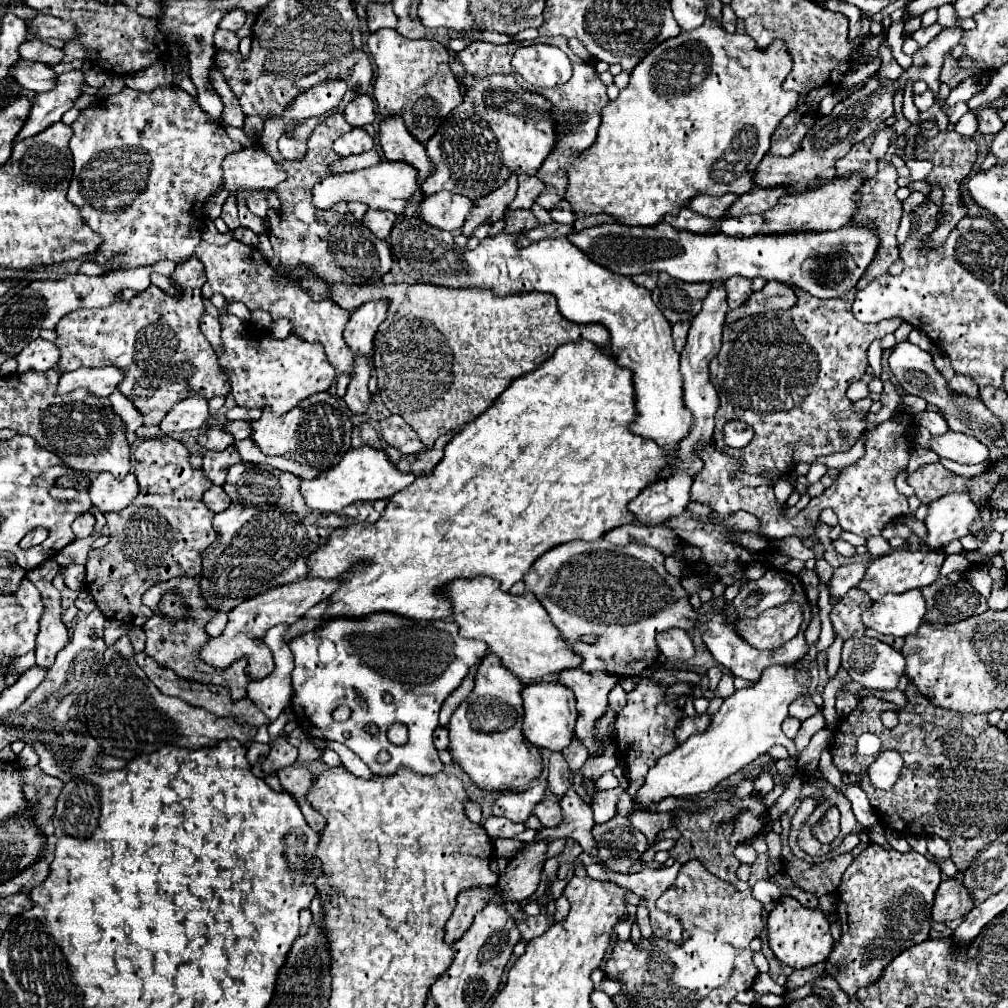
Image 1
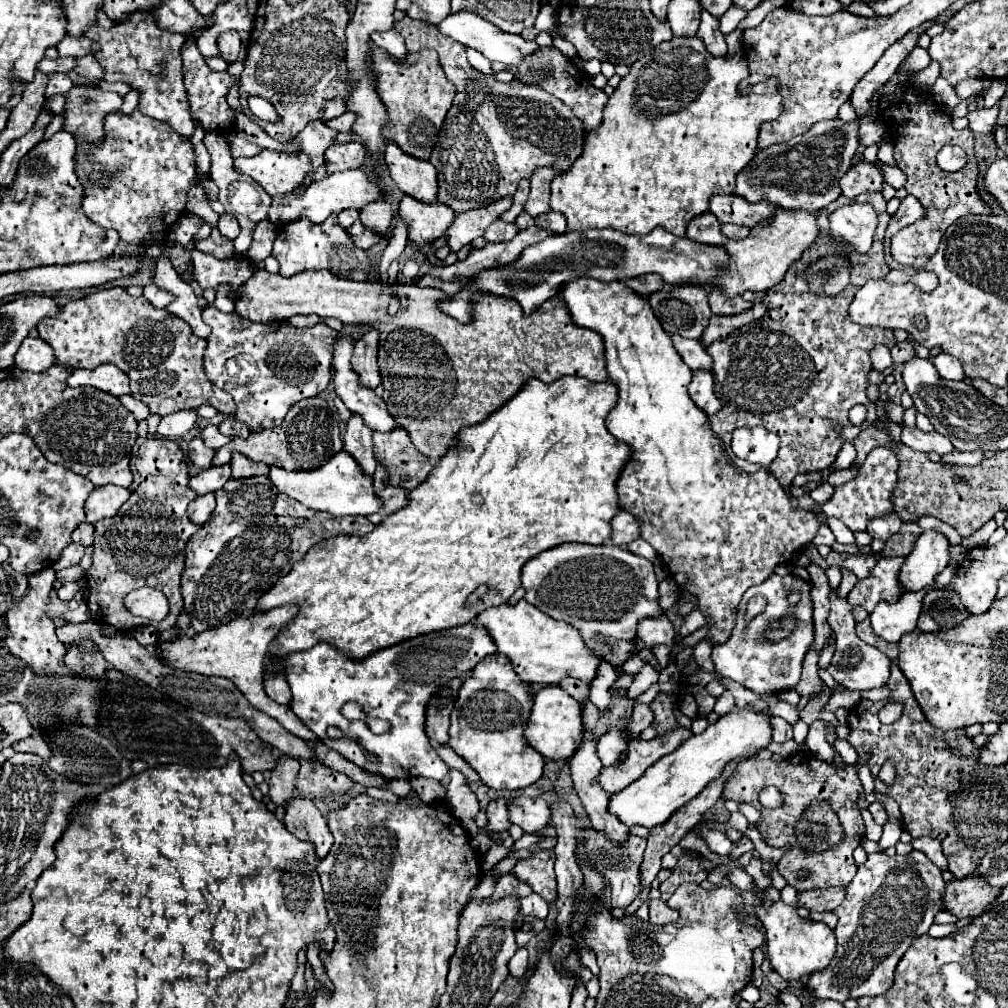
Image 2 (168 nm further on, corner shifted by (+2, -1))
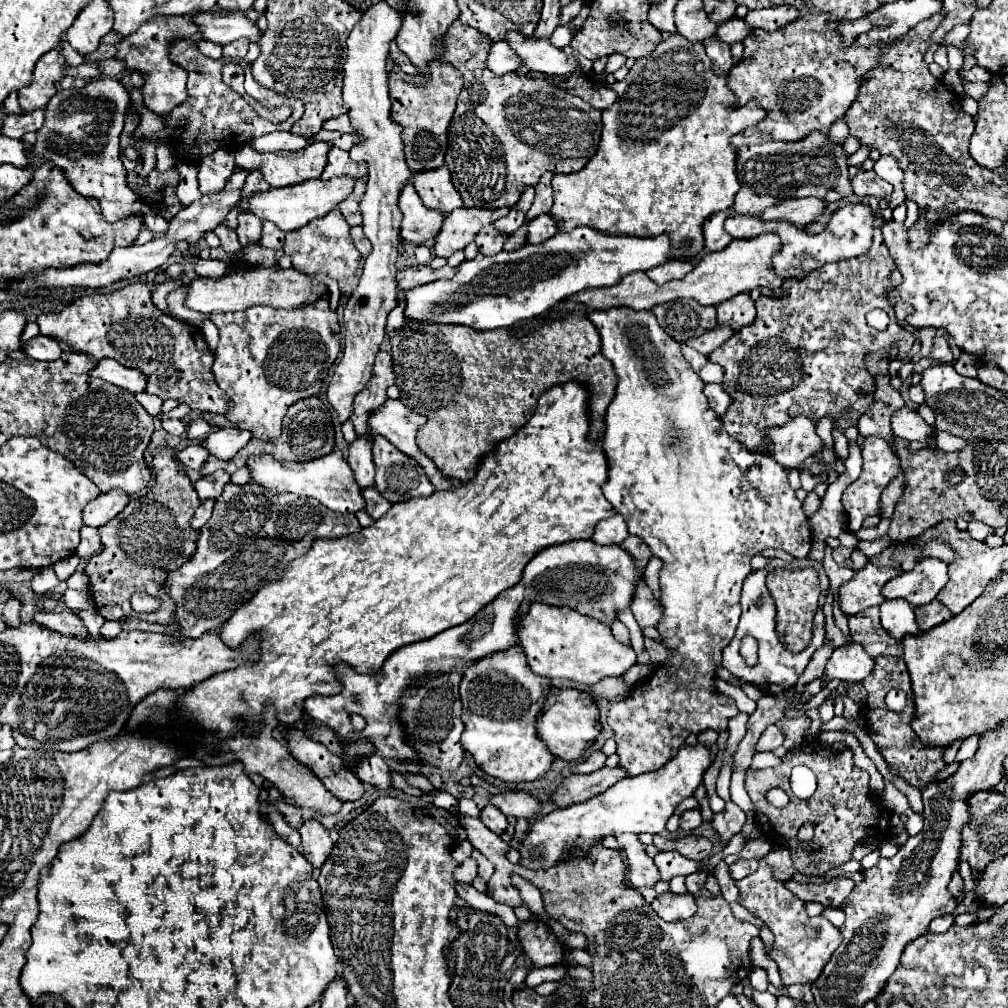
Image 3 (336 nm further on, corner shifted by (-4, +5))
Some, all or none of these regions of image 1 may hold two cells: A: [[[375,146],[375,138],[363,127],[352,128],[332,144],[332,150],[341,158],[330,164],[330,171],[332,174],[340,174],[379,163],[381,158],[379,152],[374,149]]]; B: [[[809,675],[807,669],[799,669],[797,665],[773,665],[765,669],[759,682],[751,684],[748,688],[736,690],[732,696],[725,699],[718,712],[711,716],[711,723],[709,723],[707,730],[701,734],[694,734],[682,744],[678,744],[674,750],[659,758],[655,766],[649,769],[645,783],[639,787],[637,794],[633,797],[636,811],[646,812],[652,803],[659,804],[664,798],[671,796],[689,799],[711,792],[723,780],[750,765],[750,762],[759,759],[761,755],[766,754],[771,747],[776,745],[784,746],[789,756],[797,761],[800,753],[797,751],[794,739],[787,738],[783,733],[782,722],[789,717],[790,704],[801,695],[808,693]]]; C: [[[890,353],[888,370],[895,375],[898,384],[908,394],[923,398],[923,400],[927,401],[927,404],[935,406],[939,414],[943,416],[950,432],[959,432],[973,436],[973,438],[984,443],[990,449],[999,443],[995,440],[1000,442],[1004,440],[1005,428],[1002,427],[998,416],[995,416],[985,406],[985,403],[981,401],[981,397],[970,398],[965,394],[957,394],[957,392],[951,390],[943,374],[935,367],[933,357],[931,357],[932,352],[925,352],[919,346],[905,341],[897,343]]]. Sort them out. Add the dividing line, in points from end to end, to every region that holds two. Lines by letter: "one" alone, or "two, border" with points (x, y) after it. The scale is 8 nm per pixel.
A: two, border (374, 149), (357, 154), (341, 158)
B: one
C: one

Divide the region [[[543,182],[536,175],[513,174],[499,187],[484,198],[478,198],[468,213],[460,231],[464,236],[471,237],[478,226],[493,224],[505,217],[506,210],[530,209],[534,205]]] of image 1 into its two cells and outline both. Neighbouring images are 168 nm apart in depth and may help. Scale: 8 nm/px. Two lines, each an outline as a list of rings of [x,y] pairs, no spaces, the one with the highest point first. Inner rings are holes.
[[[513,174],[499,187],[498,190],[491,191],[484,198],[478,198],[468,213],[465,223],[460,231],[464,236],[471,237],[478,226],[482,224],[493,224],[505,217],[506,210],[515,199],[518,191],[518,175]]]
[[[518,175],[518,191],[515,199],[509,205],[509,209],[530,209],[531,205],[534,205],[538,194],[543,189],[543,182],[539,181],[536,175]]]

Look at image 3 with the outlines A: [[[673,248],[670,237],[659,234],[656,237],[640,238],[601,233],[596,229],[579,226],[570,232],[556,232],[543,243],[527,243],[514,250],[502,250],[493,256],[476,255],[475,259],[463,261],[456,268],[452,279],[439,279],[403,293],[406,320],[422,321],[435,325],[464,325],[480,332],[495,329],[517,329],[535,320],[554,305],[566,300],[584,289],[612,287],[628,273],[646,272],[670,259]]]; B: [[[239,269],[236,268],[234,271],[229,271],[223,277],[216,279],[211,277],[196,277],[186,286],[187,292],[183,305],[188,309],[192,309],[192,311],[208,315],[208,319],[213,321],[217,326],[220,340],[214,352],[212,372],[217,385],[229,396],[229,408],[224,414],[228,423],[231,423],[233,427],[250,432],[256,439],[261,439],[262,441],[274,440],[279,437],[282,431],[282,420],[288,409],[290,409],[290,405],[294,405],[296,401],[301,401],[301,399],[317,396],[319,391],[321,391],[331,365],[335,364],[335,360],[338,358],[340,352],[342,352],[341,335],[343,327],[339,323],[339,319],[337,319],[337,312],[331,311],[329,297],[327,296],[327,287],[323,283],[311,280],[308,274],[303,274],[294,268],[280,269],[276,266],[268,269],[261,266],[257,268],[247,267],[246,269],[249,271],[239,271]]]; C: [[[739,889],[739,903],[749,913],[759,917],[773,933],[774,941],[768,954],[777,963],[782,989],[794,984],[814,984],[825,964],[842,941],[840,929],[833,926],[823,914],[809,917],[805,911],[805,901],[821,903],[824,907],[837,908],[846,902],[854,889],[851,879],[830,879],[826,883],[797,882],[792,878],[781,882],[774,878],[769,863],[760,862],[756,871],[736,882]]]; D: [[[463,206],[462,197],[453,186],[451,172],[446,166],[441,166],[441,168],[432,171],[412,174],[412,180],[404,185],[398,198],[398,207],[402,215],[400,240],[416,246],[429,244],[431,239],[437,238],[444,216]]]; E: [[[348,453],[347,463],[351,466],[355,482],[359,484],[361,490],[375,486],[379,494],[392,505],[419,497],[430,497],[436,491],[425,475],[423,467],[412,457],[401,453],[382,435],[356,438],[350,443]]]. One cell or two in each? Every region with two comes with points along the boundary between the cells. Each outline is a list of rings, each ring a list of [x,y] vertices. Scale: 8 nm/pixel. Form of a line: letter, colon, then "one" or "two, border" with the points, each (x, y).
A: one
B: two, border (326, 295), (296, 308), (256, 305), (236, 311), (215, 310), (208, 315)
C: two, border (784, 882), (796, 896), (804, 901)
D: two, border (411, 181), (420, 200), (429, 208), (437, 210), (444, 215)
E: two, border (373, 435), (371, 438), (371, 451), (375, 485)

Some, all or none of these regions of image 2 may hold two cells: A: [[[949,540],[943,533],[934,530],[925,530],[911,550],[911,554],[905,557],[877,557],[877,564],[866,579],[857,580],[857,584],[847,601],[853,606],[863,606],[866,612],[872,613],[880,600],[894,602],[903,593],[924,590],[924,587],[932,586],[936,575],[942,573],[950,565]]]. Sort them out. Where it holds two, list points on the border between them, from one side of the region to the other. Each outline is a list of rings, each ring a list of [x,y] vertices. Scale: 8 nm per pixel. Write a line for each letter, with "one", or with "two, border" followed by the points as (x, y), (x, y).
A: two, border (906, 558), (898, 573), (898, 581), (906, 591)

